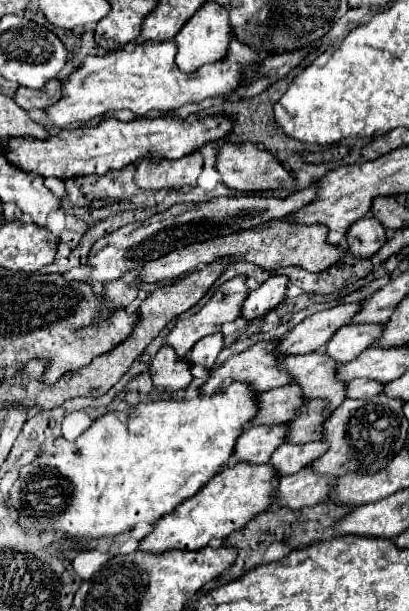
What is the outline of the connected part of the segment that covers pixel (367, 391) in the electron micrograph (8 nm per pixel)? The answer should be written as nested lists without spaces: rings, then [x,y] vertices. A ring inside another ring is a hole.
[[[355,378],[347,382],[347,398],[371,398],[381,394],[385,388],[383,382],[367,380],[367,378]]]

